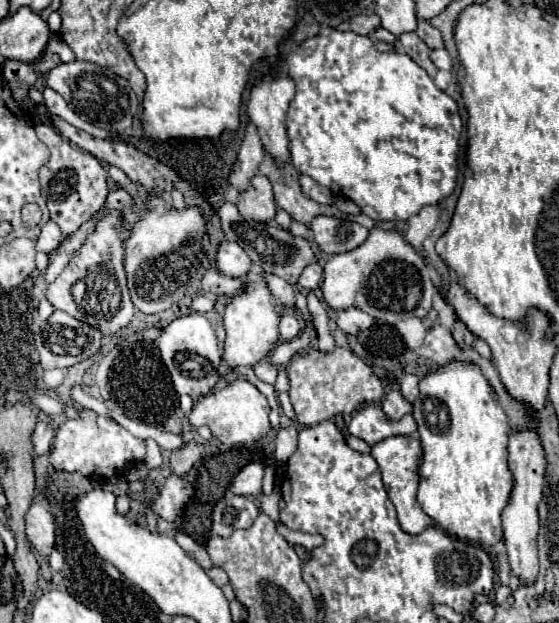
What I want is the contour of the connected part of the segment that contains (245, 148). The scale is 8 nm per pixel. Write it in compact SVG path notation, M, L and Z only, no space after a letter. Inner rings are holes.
M249 122L245 128L245 138L243 138L241 150L237 154L237 162L233 164L233 172L229 176L231 188L247 190L251 176L255 176L257 166L263 160L263 154L265 154L265 150L263 150L259 132L257 132L255 124Z

